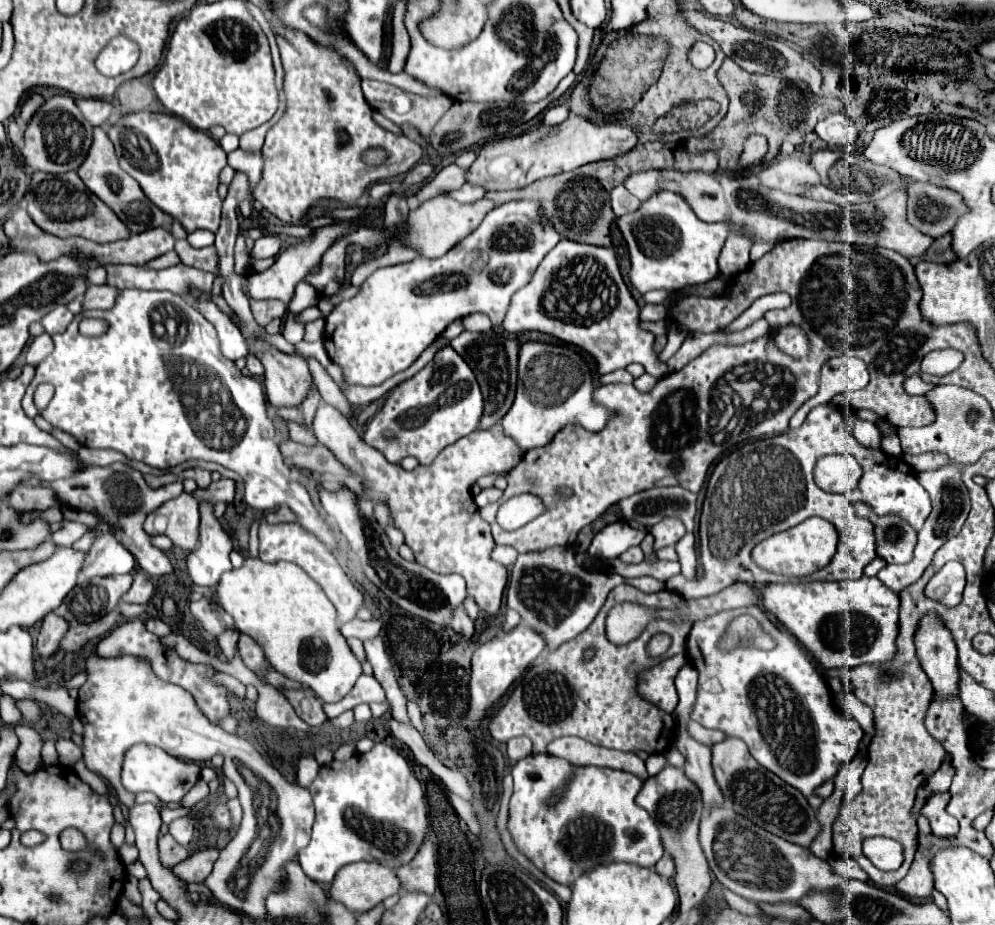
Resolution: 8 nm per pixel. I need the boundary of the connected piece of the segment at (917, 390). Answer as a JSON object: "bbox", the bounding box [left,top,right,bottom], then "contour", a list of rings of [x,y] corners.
{"bbox":[904,374,932,395],"contour":[[[917,374],[907,378],[904,389],[911,395],[924,395],[932,389],[931,384],[925,383]]]}

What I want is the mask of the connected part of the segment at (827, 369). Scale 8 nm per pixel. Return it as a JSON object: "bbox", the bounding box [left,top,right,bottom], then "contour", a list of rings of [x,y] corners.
{"bbox":[790,356,870,430],"contour":[[[836,356],[832,360],[828,360],[822,366],[822,376],[820,376],[820,390],[814,398],[810,398],[806,404],[802,404],[800,410],[796,410],[796,414],[790,420],[790,428],[796,430],[804,424],[806,414],[810,412],[812,406],[818,404],[826,404],[830,402],[836,394],[842,392],[854,392],[858,388],[864,388],[870,382],[868,378],[868,368],[862,360],[854,358],[854,356]]]}

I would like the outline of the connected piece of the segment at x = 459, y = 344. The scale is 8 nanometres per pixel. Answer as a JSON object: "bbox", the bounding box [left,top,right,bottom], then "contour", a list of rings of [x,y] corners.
{"bbox":[450,330,520,428],"contour":[[[494,330],[494,332],[462,332],[458,338],[450,340],[450,346],[468,362],[482,388],[486,404],[484,404],[484,422],[480,424],[480,428],[490,428],[492,424],[498,424],[514,402],[520,344],[512,336],[504,338],[500,330]]]}

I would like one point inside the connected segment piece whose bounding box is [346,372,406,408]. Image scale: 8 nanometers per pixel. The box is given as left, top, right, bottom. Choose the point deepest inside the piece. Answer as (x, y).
(358, 396)

